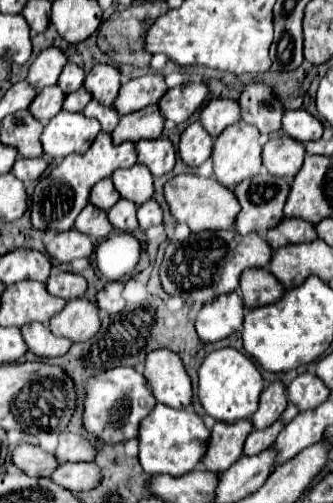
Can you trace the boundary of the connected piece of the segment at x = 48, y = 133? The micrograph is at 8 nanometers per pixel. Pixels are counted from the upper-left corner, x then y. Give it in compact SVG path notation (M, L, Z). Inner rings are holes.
M60 111L44 125L42 147L52 159L62 159L70 153L86 153L94 143L100 127L96 119L86 119L82 113Z

